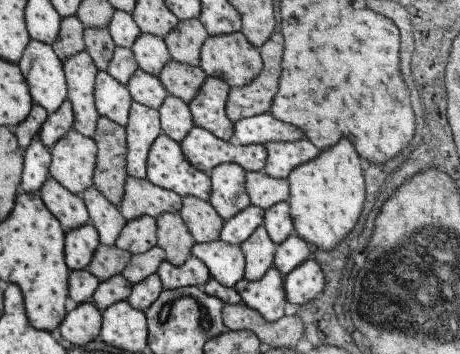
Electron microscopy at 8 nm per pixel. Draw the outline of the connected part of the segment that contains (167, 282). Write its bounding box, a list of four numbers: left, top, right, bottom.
[157,255,211,289]

